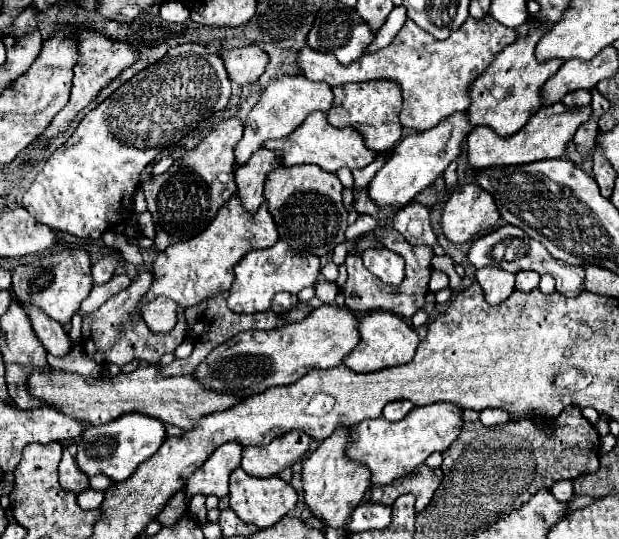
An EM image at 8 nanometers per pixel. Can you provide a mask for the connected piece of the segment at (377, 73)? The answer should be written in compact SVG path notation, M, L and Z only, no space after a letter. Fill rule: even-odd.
M485 16L481 20L467 18L461 30L455 30L447 40L437 40L429 32L421 30L411 18L397 32L393 42L349 66L343 66L333 58L333 54L317 52L305 46L299 52L299 68L309 80L327 82L329 86L341 86L349 82L367 82L367 80L393 80L401 86L403 92L403 108L399 114L401 126L425 132L445 120L449 114L465 112L469 106L467 90L473 80L477 80L495 56L507 46L515 42L513 28L499 24L493 16Z

